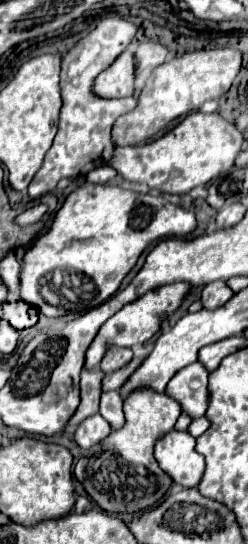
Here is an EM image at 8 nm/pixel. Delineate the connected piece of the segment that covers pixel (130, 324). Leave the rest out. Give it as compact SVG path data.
M176 282L176 284L166 284L166 286L158 286L148 290L144 296L140 296L138 300L126 304L120 312L116 312L110 320L104 322L104 326L100 328L98 336L94 338L92 346L86 352L86 368L94 368L100 364L104 352L108 346L126 346L132 348L136 344L144 344L148 342L160 328L162 324L182 306L182 302L186 300L186 296L190 294L192 286L188 282Z

